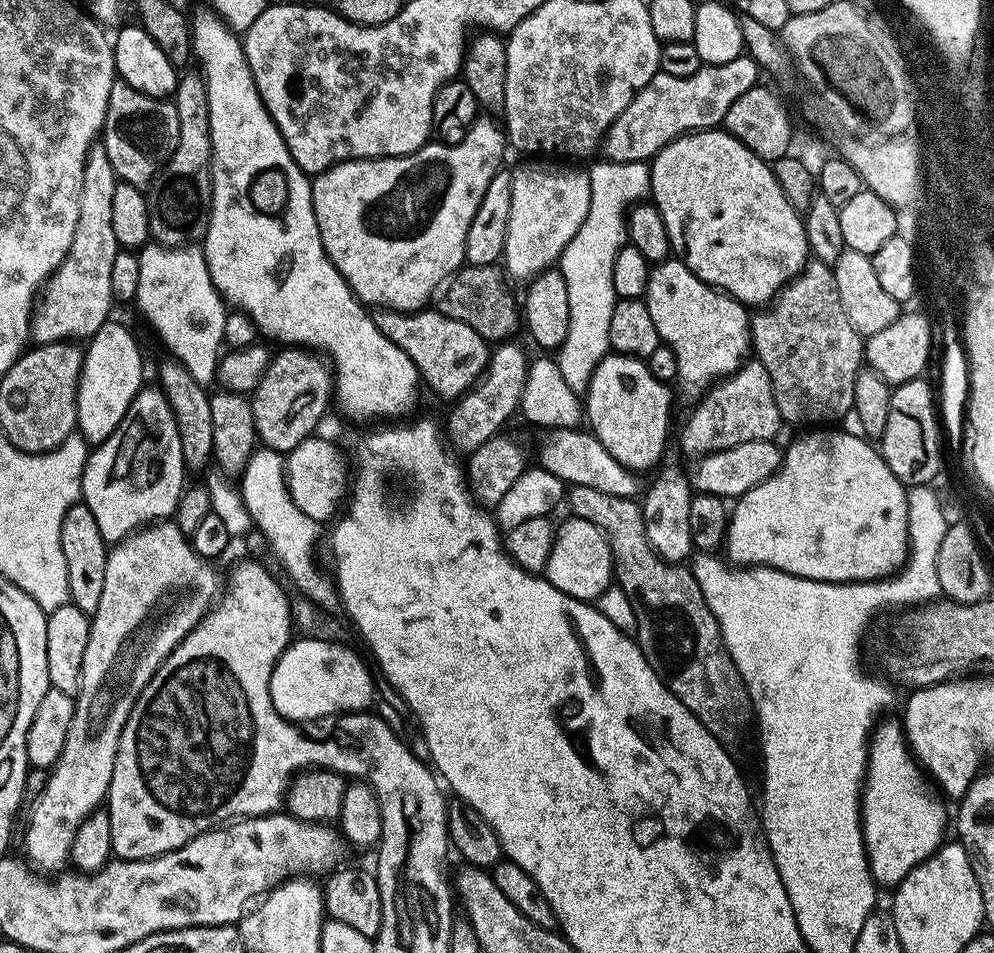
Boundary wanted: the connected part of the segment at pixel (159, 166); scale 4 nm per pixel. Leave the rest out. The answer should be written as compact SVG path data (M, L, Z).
M118 82L110 94L108 117L102 133L103 155L110 158L117 177L125 184L143 189L168 166L179 144L179 118L175 103L150 97L133 86Z

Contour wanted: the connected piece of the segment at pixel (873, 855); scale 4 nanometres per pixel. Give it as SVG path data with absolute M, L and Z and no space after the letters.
M899 723L883 724L875 729L870 741L868 774L860 801L860 822L864 831L864 848L868 852L868 866L872 871L872 877L876 879L881 889L895 890L918 865L925 864L935 852L944 847L946 843L944 835L950 832L950 812L948 816L947 810L944 809L945 801L934 791L916 757L912 755L903 727Z

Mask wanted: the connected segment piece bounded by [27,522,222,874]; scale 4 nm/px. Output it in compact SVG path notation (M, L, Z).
M161 522L142 532L135 532L129 540L122 541L109 551L106 586L102 602L91 617L92 633L82 662L80 690L75 697L76 713L74 722L70 722L70 738L66 738L66 750L62 750L62 758L51 769L49 776L52 777L44 793L37 798L32 821L28 824L27 859L41 873L59 873L63 869L60 867L69 863L78 830L95 812L101 811L107 801L122 734L138 698L142 698L146 686L150 686L170 654L174 654L180 643L206 619L221 595L222 576L220 580L219 574L212 568L215 567L192 549L189 537L180 532L175 522Z

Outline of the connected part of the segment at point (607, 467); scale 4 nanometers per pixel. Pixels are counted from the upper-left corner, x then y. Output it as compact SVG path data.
M553 428L543 433L544 441L540 444L539 467L545 468L568 486L590 486L602 490L602 494L614 494L614 498L637 499L641 495L641 477L631 472L591 431L574 428Z

